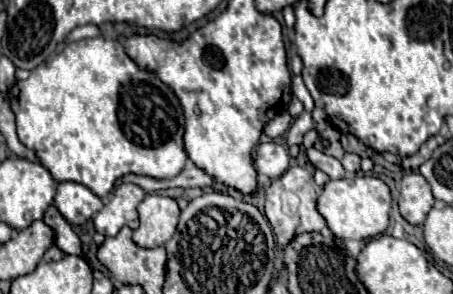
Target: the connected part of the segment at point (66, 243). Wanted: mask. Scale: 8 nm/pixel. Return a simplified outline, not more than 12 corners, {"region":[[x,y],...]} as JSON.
{"region":[[50,206],[44,224],[64,254],[82,254],[82,242],[60,212]]}

